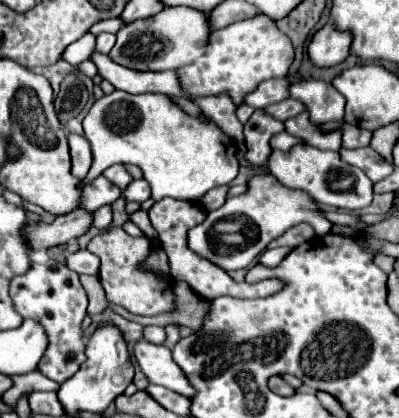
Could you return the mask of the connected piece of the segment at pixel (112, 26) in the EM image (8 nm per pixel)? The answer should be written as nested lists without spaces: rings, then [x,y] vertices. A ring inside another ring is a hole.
[[[110,19],[110,21],[100,21],[100,23],[96,23],[90,31],[92,31],[94,35],[98,35],[98,33],[102,33],[102,31],[116,33],[122,25],[124,25],[124,21],[122,21],[122,19]]]

